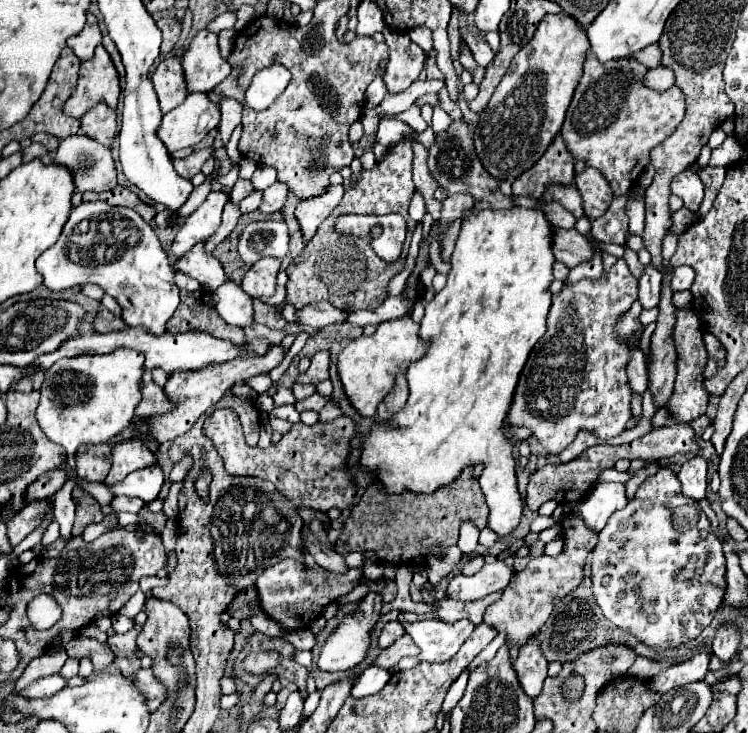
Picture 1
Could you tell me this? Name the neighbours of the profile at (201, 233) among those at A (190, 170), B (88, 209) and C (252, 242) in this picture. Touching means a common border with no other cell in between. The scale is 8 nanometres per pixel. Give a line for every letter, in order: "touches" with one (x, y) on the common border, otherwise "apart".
A: apart
B: touches (190, 250)
C: apart

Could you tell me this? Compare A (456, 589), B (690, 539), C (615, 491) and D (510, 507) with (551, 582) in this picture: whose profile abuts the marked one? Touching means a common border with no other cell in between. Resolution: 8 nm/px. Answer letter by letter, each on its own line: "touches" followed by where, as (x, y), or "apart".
A: touches (509, 581)
B: touches (595, 545)
C: touches (584, 523)
D: apart

